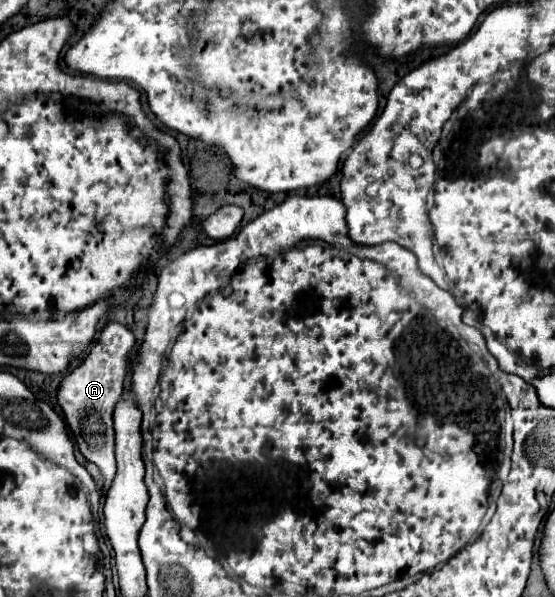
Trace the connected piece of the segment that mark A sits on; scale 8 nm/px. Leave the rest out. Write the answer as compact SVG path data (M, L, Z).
M107 322L103 332L99 334L97 344L93 344L89 356L83 360L79 368L75 368L71 374L67 374L59 386L57 400L65 412L67 424L71 432L77 438L79 452L93 464L99 466L103 474L103 492L107 492L113 484L113 478L117 474L115 466L115 434L113 434L113 424L111 424L111 414L113 406L119 400L123 392L123 382L125 376L129 374L131 366L131 354L135 350L135 334L127 330L119 322Z

